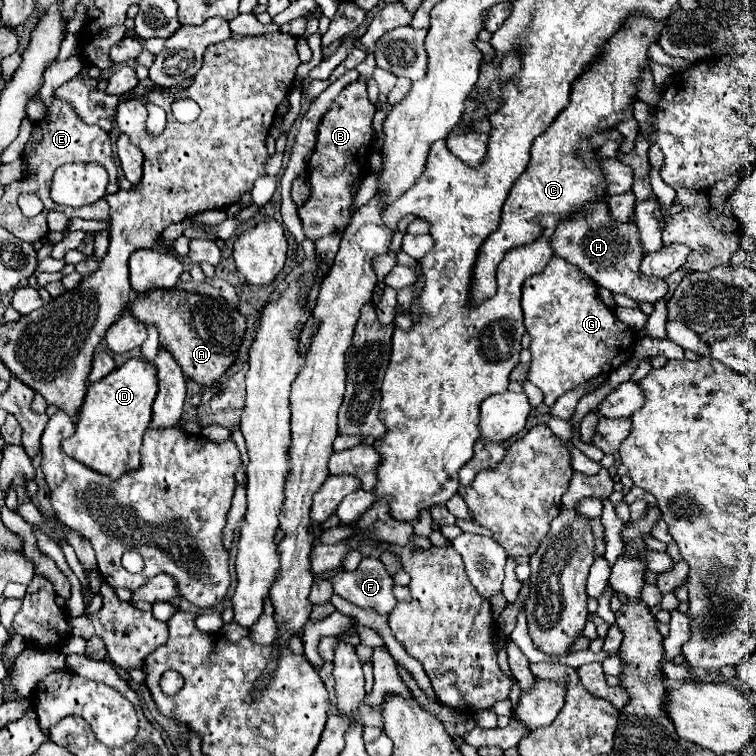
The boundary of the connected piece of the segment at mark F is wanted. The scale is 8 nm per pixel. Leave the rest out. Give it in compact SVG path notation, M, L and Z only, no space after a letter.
M363 558L353 572L341 572L331 578L333 590L359 608L371 608L373 612L387 616L397 600L393 594L393 578L385 572L381 560Z

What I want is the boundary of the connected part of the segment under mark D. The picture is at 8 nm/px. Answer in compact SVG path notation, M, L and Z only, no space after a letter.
M131 358L105 378L89 382L85 400L79 408L75 434L61 442L63 452L87 468L109 476L111 480L117 480L137 468L141 438L151 422L151 404L155 394L157 376L153 364L147 360Z

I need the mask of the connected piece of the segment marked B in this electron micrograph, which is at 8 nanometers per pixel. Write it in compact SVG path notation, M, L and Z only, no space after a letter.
M353 82L339 92L331 108L321 118L315 152L309 160L311 196L307 204L299 208L303 232L313 242L329 234L345 232L345 228L349 226L349 220L355 212L353 202L357 194L357 180L365 172L367 154L371 152L371 142L375 136L371 124L375 110L377 108L367 98L365 82Z

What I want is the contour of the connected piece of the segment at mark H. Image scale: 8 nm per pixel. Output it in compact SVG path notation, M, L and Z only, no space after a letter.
M605 202L589 204L583 216L573 216L567 222L561 222L551 236L551 248L555 256L581 268L597 286L611 290L613 294L625 294L635 302L655 304L667 294L665 280L653 280L639 272L643 260L637 226L629 222L613 222L607 212Z

